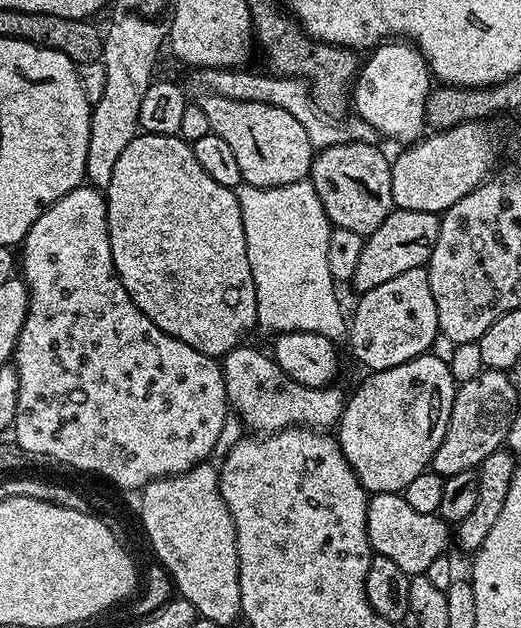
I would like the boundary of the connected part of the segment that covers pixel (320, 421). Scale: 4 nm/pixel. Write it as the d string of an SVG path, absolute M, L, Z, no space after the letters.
M248 348L230 350L222 359L222 368L228 404L235 416L247 428L248 425L252 428L249 430L260 435L293 427L328 431L331 425L333 428L339 422L344 413L345 394L340 394L336 387L306 387L290 379L290 375L286 375L286 371L282 371L282 367L278 367L269 354L267 357L256 349Z

